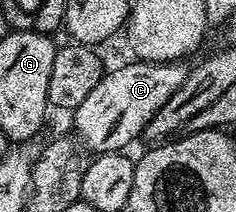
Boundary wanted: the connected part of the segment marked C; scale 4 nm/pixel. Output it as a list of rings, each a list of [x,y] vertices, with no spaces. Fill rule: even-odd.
[[[130,60],[127,66],[119,70],[103,73],[100,84],[96,84],[84,104],[72,111],[77,139],[87,151],[95,155],[112,154],[127,149],[133,138],[143,137],[146,125],[164,108],[164,104],[184,84],[188,73],[187,67],[177,62],[143,62]]]

